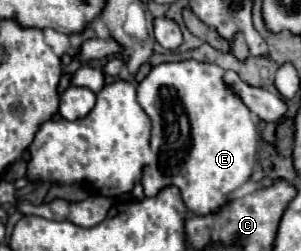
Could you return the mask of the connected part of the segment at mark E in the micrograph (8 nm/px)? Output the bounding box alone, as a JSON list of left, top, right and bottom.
[138,60,258,216]

